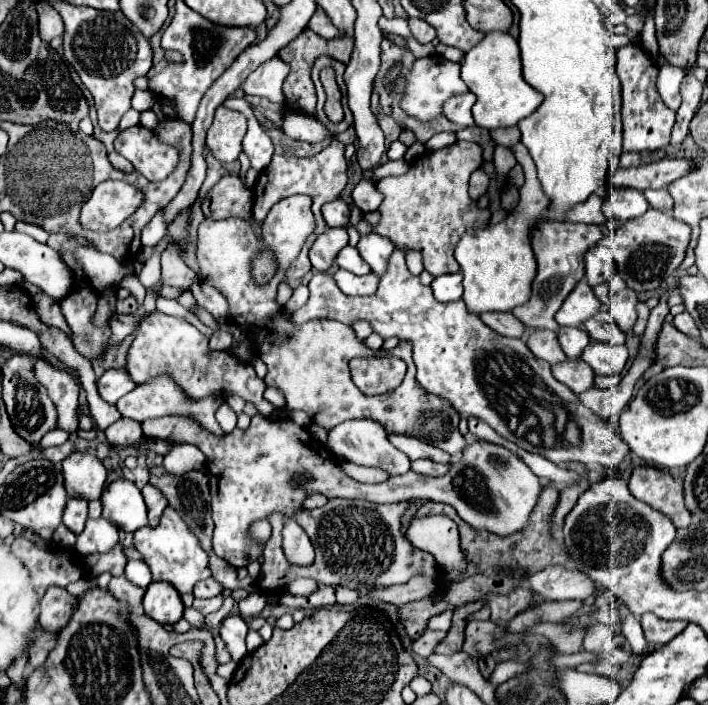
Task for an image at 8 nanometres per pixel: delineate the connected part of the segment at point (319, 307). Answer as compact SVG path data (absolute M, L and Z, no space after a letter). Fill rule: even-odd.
M395 250L387 262L387 270L381 276L379 288L373 296L345 296L335 280L329 274L315 274L309 282L311 296L305 306L301 306L297 312L293 312L293 322L303 324L313 318L329 318L339 320L343 324L353 324L355 320L367 320L373 326L373 332L381 334L383 338L397 336L399 340L411 340L413 342L413 362L417 366L417 382L431 394L437 394L445 400L449 400L459 412L477 416L485 420L499 436L507 438L509 442L517 444L519 448L541 454L547 460L561 464L561 462L583 462L589 466L601 466L601 468L615 468L629 456L629 446L621 440L621 436L615 432L615 428L601 420L597 414L593 414L589 408L585 408L573 392L553 378L549 362L539 360L529 352L527 344L517 338L505 338L497 332L493 332L489 326L485 326L479 316L471 314L465 308L463 300L457 302L437 302L433 298L431 288L425 288L417 276L413 276L407 270L405 264L405 252ZM565 422L577 422L583 434L583 442L579 446L565 446Z

